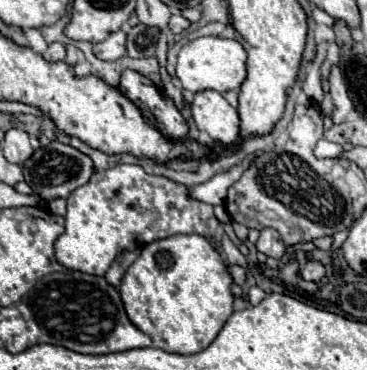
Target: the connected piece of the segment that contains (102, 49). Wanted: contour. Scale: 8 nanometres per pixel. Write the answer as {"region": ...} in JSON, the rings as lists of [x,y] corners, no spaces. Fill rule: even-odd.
{"region":[[[120,30],[120,32],[110,34],[106,40],[96,42],[94,54],[96,54],[96,58],[102,58],[102,60],[118,60],[126,54],[124,44],[126,44],[126,34]]]}

